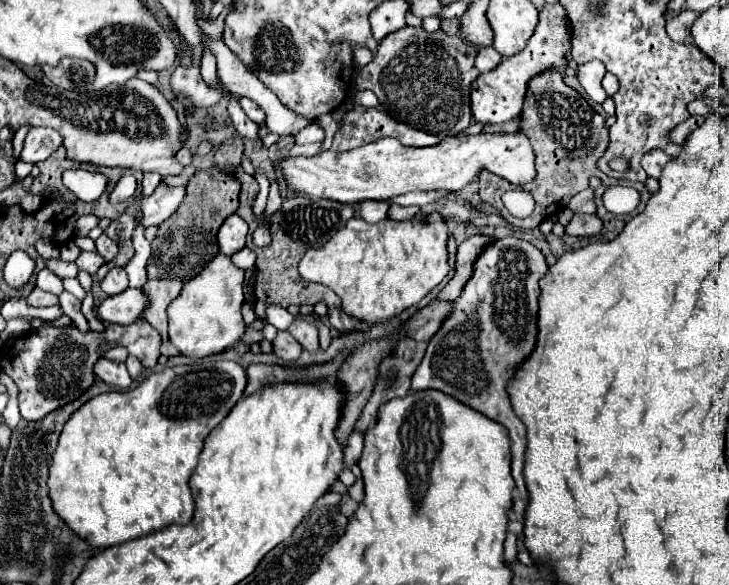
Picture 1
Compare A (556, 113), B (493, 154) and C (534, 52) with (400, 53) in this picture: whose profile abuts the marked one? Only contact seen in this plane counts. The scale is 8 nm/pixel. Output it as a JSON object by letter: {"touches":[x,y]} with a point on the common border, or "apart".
{"A":"apart","B":{"touches":[450,136]},"C":{"touches":[469,97]}}

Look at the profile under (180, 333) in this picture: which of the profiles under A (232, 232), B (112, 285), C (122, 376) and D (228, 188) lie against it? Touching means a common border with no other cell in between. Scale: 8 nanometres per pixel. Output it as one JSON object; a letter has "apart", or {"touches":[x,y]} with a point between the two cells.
{"A":{"touches":[224,254]},"B":"apart","C":"apart","D":{"touches":[201,272]}}

